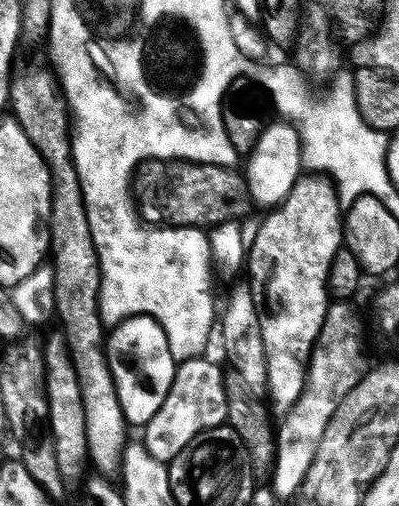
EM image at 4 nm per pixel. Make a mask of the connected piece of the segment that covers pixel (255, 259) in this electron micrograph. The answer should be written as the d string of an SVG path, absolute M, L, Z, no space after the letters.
M302 176L291 188L290 194L262 222L262 227L258 230L258 235L254 238L248 250L248 270L250 268L250 278L248 285L252 296L256 300L256 308L260 316L260 328L270 326L270 320L280 322L280 326L294 328L294 352L288 350L288 356L292 358L302 358L309 363L312 358L312 350L304 344L304 322L302 321L302 298L322 298L328 294L328 287L332 282L332 267L335 258L344 246L344 207L339 202L339 191L337 185L326 176Z

